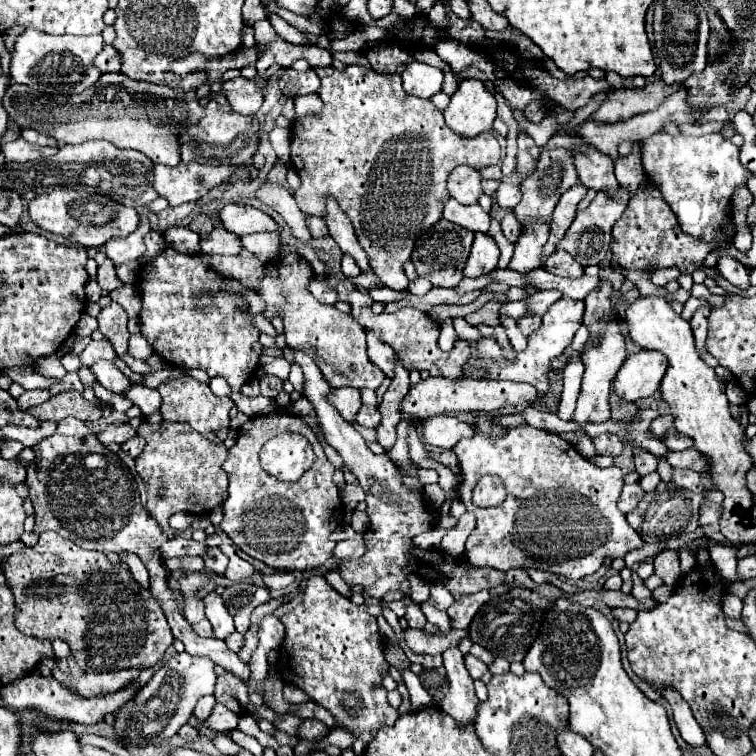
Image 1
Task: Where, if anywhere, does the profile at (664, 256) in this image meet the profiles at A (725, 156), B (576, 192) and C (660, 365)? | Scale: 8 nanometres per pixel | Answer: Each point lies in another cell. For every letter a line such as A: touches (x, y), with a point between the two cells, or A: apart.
A: touches (677, 219)
B: apart
C: apart

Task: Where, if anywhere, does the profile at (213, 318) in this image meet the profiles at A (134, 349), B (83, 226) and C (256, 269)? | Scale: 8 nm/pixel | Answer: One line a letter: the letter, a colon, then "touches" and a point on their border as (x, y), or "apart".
A: touches (147, 341)
B: apart
C: touches (216, 268)

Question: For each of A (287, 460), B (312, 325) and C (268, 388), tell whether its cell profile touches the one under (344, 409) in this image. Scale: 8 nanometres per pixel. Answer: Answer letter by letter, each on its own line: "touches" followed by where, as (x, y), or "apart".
A: apart
B: touches (348, 387)
C: apart

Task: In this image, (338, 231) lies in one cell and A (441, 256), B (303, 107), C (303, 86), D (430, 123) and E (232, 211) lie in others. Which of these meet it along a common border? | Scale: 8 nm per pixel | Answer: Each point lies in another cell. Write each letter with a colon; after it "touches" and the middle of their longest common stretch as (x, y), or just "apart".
A: apart
B: apart
C: apart
D: touches (348, 219)
E: apart

